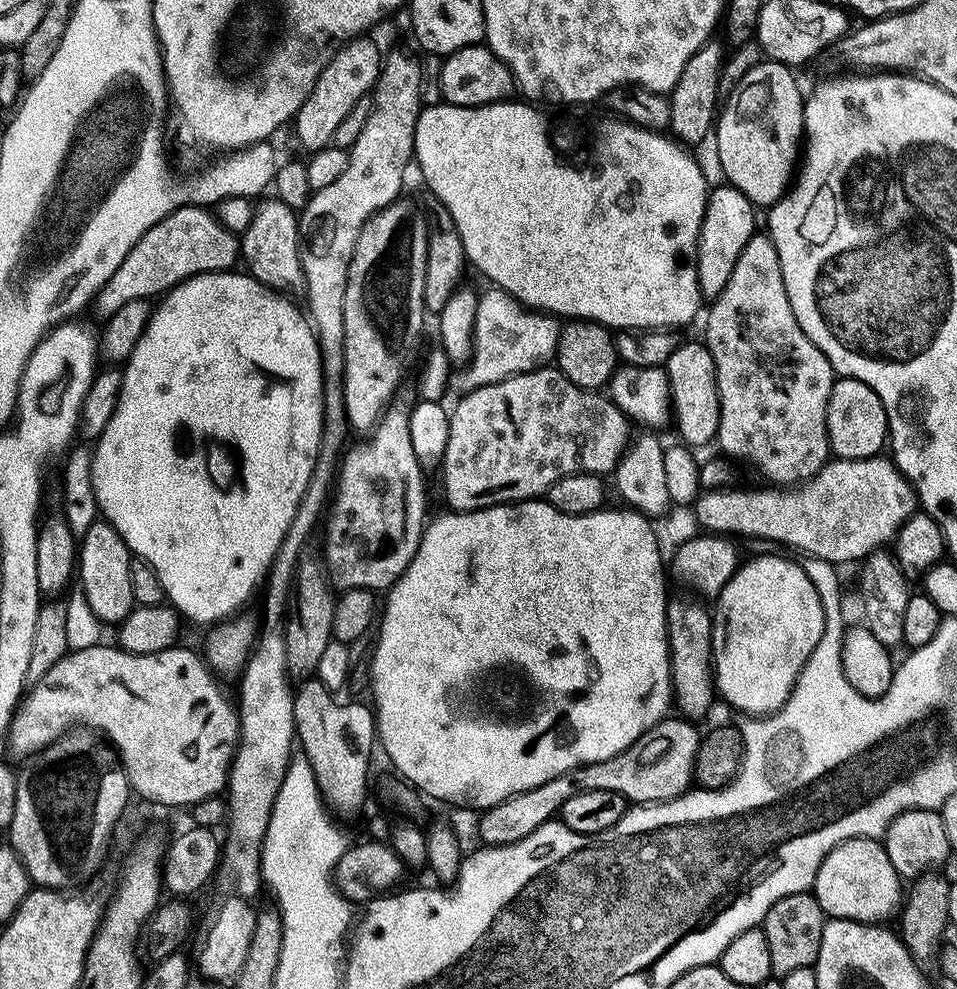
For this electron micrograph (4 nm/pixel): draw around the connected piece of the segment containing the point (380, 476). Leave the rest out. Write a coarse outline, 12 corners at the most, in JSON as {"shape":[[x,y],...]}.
{"shape":[[407,403],[343,453],[322,555],[387,590],[424,537]]}

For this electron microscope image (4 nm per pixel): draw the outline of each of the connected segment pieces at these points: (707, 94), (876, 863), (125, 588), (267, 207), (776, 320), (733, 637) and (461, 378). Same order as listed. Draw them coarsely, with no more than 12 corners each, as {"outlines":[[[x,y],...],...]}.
{"outlines":[[[713,38],[682,66],[668,128],[685,146],[709,139],[725,45]],[[850,838],[818,866],[825,917],[884,922],[902,878],[883,843]],[[100,518],[78,544],[78,584],[105,625],[132,613],[134,557]],[[286,202],[256,204],[239,237],[247,271],[304,292],[300,225]],[[771,236],[711,301],[715,443],[772,486],[830,459],[832,363]],[[784,556],[745,559],[712,618],[714,688],[777,712],[822,602]],[[495,286],[479,293],[461,396],[545,367],[561,327]]]}

